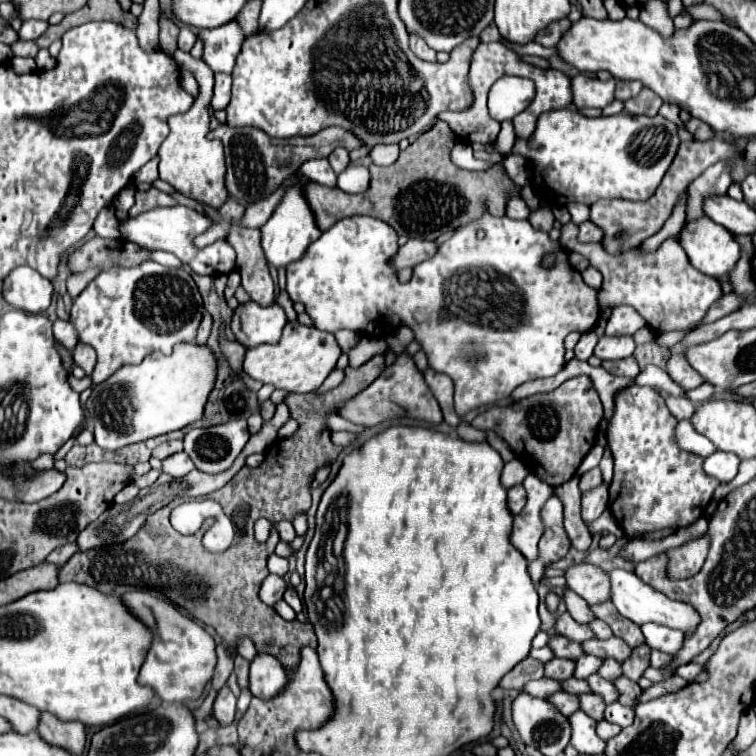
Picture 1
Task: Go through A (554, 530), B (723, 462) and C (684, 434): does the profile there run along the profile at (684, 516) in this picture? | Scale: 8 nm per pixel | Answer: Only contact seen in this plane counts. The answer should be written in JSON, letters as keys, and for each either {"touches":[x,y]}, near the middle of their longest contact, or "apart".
{"A":"apart","B":{"touches":[707,473]},"C":{"touches":[679,447]}}

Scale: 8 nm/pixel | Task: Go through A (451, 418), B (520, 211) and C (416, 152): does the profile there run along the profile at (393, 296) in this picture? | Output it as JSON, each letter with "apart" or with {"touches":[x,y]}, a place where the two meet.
{"A":{"touches":[453,388]},"B":{"touches":[515,218]},"C":{"touches":[367,215]}}

